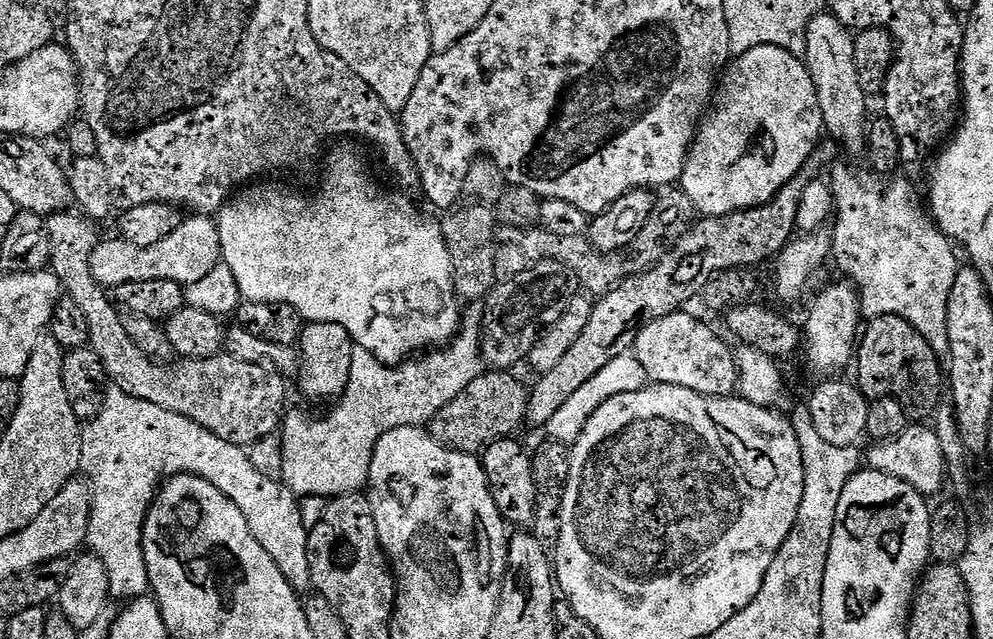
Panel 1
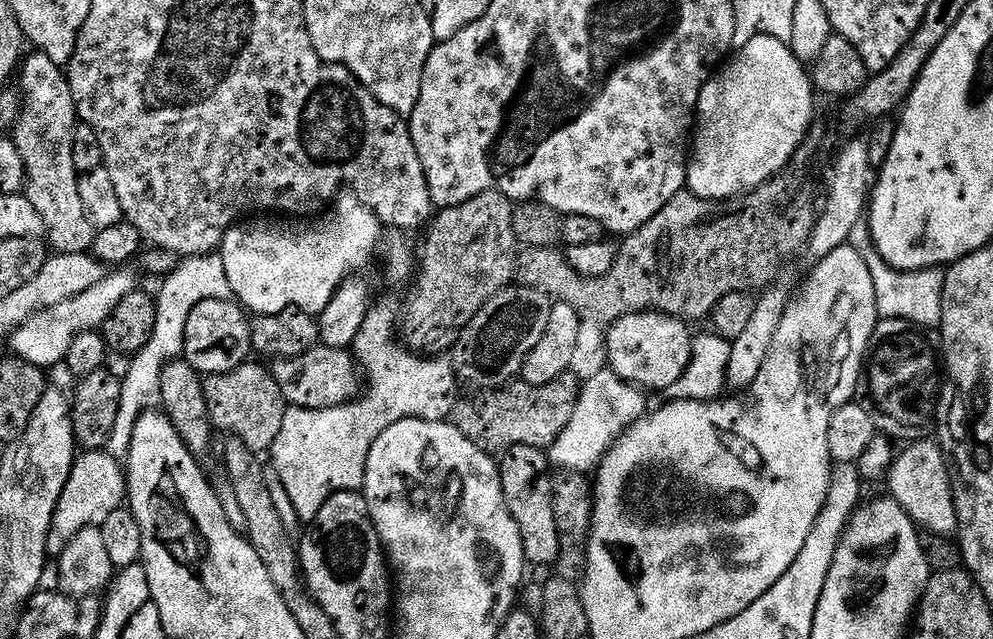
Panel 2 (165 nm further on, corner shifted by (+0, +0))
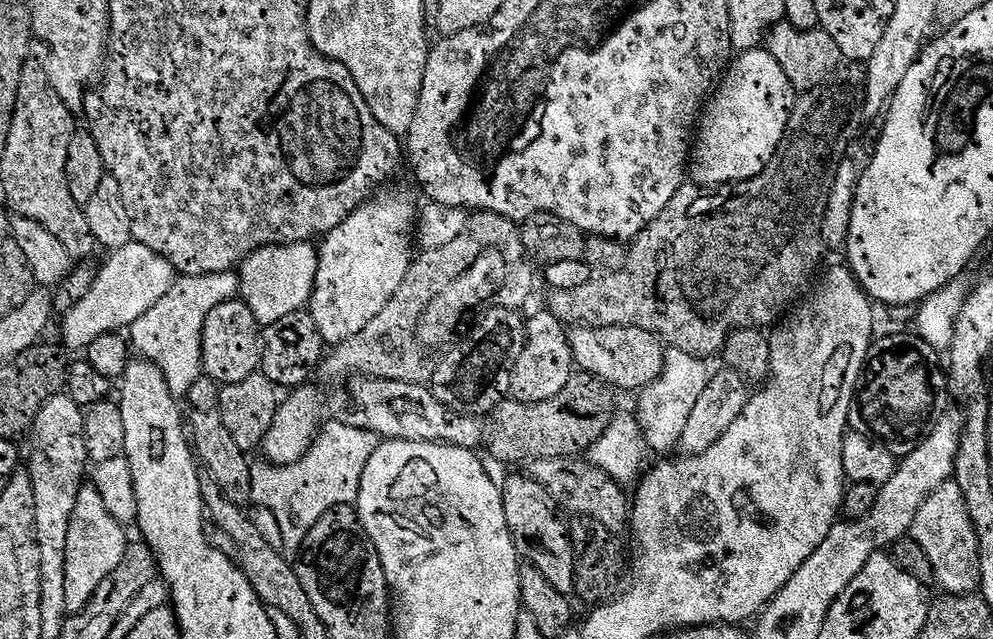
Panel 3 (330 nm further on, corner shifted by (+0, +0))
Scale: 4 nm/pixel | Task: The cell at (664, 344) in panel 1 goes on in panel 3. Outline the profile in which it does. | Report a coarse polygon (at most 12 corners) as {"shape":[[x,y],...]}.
{"shape":[[577,327],[573,363],[609,387],[643,390],[665,366],[640,327]]}

